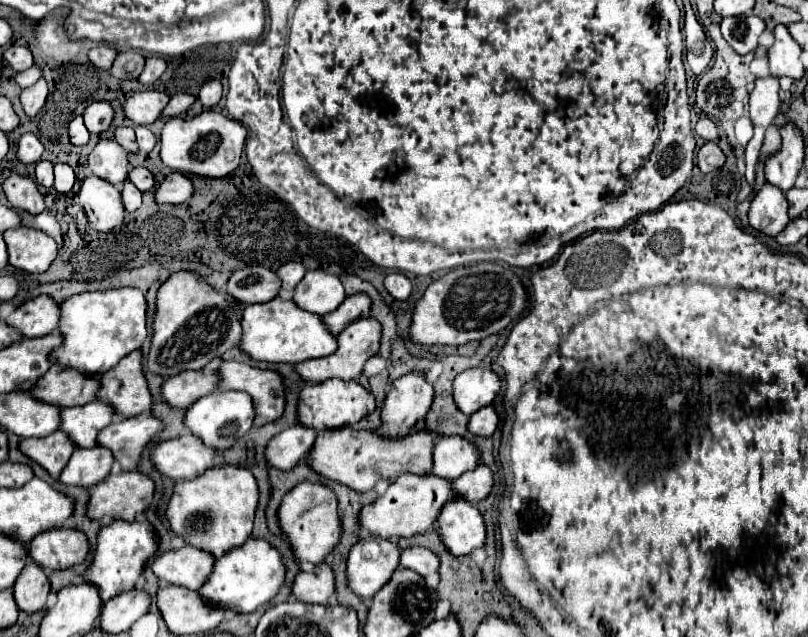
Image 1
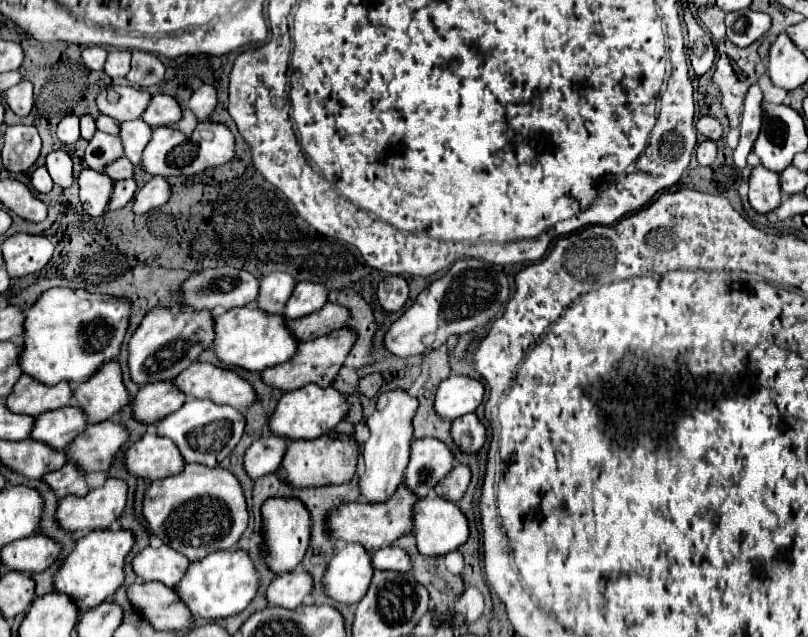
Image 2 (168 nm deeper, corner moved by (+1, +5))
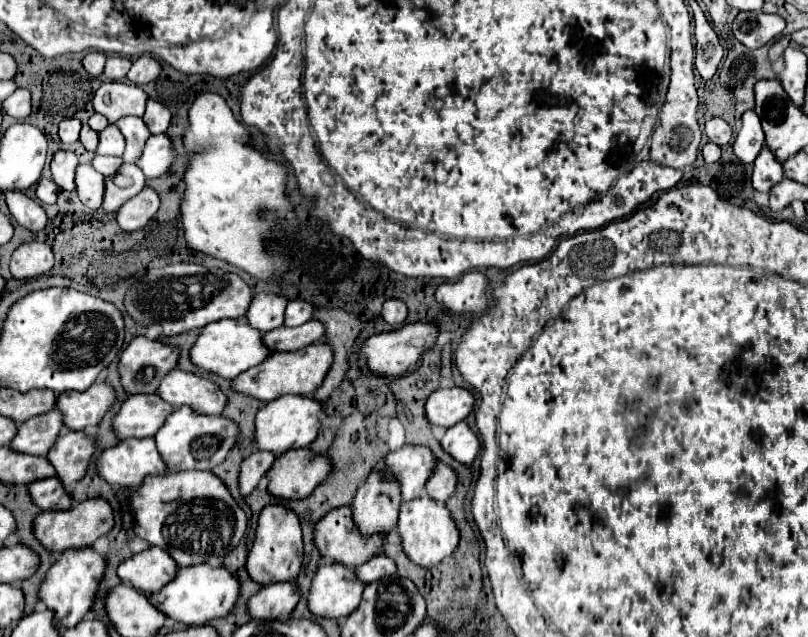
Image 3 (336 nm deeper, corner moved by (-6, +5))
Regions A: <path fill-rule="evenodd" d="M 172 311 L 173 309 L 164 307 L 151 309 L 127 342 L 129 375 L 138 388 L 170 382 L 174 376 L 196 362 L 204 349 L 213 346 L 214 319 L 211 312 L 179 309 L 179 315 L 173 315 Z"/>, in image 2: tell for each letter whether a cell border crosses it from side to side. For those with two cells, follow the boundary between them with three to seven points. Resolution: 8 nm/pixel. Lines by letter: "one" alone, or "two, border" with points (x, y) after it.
A: one

